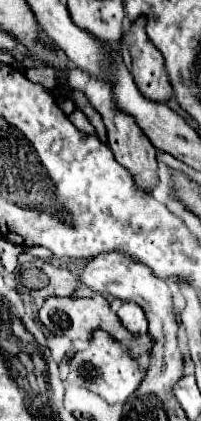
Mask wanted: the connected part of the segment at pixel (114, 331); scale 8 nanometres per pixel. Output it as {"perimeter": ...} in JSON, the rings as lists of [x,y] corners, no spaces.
{"perimeter":[[[95,295],[95,297],[49,297],[43,307],[39,309],[39,319],[41,323],[53,333],[53,335],[65,335],[71,341],[85,341],[89,343],[93,337],[95,329],[103,329],[105,333],[109,333],[113,337],[113,341],[117,341],[119,345],[123,345],[131,357],[139,357],[143,353],[151,353],[153,349],[153,341],[145,339],[145,341],[135,341],[135,335],[127,333],[127,329],[123,329],[119,317],[111,311],[109,301],[103,295]]]}

